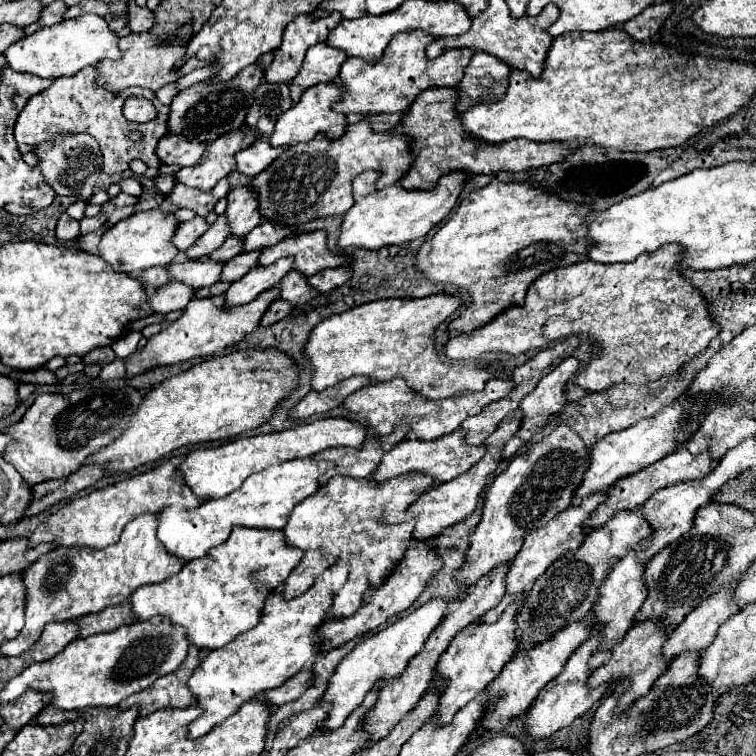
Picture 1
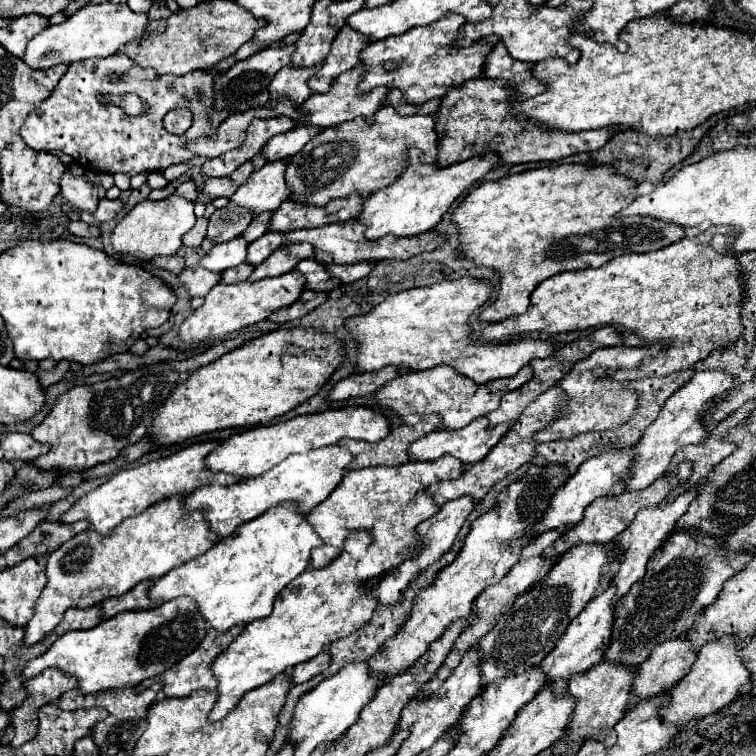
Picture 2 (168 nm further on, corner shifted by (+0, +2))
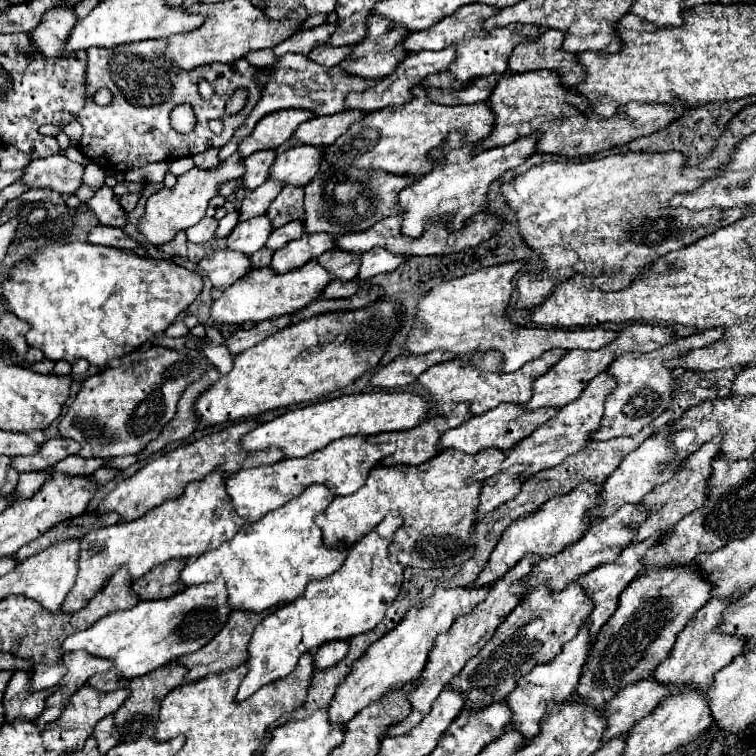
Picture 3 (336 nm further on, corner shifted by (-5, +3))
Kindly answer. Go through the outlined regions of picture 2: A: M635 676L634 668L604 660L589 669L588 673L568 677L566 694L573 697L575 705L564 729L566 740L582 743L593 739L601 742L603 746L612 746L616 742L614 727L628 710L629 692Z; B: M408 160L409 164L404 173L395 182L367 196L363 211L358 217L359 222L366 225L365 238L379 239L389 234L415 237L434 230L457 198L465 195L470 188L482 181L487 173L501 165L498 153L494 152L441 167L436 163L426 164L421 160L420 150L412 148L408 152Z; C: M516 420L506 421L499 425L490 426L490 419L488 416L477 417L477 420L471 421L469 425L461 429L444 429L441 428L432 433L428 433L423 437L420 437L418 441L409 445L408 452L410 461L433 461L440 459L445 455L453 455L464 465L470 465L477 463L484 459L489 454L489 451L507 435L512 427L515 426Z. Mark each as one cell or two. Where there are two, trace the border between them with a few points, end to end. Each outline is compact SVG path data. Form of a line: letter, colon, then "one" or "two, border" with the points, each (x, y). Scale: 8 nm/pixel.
A: one
B: one
C: one

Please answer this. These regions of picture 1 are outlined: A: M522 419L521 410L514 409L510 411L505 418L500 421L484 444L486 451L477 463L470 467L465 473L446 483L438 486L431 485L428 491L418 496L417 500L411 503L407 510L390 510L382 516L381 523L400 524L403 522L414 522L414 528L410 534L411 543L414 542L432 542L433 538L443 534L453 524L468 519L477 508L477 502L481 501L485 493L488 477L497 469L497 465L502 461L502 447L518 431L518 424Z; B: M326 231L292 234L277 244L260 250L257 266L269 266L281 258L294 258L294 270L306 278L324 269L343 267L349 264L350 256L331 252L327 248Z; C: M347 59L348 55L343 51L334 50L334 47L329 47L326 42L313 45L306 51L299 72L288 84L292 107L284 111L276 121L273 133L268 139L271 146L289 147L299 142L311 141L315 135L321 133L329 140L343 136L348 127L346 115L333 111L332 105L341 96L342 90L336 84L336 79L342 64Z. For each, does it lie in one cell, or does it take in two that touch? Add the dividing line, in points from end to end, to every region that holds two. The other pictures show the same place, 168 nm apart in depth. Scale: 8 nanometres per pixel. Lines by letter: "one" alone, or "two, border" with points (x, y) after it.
A: one
B: one
C: two, border (335, 82), (320, 82), (309, 87), (300, 96), (300, 99), (292, 104)

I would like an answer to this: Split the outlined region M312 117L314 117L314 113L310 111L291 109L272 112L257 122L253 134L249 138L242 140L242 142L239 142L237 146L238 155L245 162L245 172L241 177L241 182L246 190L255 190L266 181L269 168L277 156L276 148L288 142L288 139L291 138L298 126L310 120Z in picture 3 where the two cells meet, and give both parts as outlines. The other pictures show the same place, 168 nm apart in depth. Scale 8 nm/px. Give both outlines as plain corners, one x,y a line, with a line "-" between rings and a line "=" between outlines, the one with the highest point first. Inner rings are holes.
281,110
272,112
259,120
249,138
239,142
238,155
241,160
254,155
254,152
262,150
275,151
282,146
294,134
300,124
314,117
314,113
302,110
=
262,150
244,159
245,172
241,177
241,182
246,190
255,190
266,181
269,168
276,156
276,151

